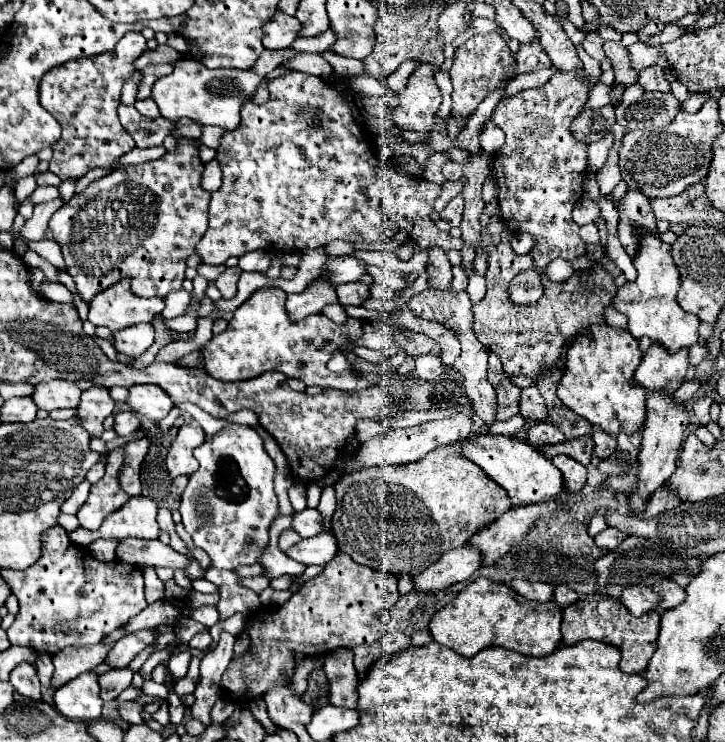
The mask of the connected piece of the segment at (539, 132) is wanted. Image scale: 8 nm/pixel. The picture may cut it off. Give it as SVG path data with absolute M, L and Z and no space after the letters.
M557 71L543 87L525 89L501 99L491 115L491 121L505 133L505 143L495 153L491 165L499 185L497 201L501 219L509 231L535 237L535 245L529 251L535 269L515 275L509 283L509 299L517 305L529 305L541 299L541 275L555 257L573 261L587 251L587 243L579 237L579 225L571 217L583 191L587 145L569 133L569 125L581 107L585 107L587 93L593 87L595 83L591 83L585 73L579 77L573 71Z

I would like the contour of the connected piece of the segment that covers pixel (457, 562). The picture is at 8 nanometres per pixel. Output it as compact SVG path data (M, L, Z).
M469 545L447 551L445 555L441 555L437 563L433 563L433 567L427 567L421 575L417 575L417 579L413 577L413 589L415 591L447 589L453 583L469 579L481 567L481 561L483 555Z

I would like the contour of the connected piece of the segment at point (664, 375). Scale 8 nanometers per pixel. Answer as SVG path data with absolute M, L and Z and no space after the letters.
M653 343L649 351L643 355L641 365L635 371L635 381L645 387L645 391L665 391L673 393L681 383L689 369L687 349L677 353L667 353L663 347Z

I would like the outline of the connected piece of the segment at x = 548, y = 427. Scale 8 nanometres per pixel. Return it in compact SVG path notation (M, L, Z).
M535 423L529 429L529 443L533 447L555 445L555 443L561 443L561 441L565 441L565 435L555 423Z

